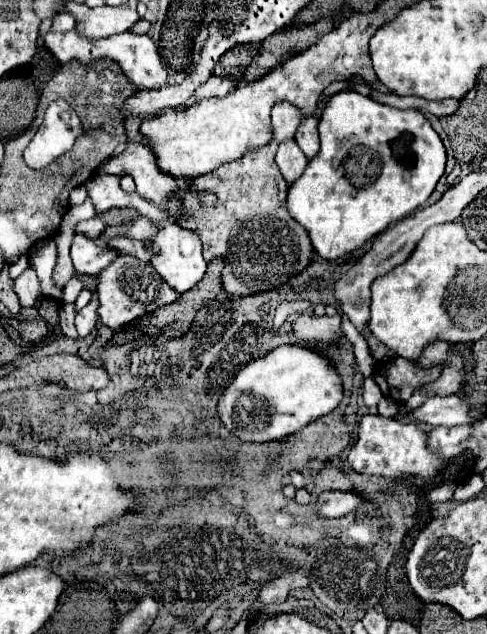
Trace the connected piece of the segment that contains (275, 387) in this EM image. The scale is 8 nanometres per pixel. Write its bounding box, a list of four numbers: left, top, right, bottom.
[219,344,341,442]

